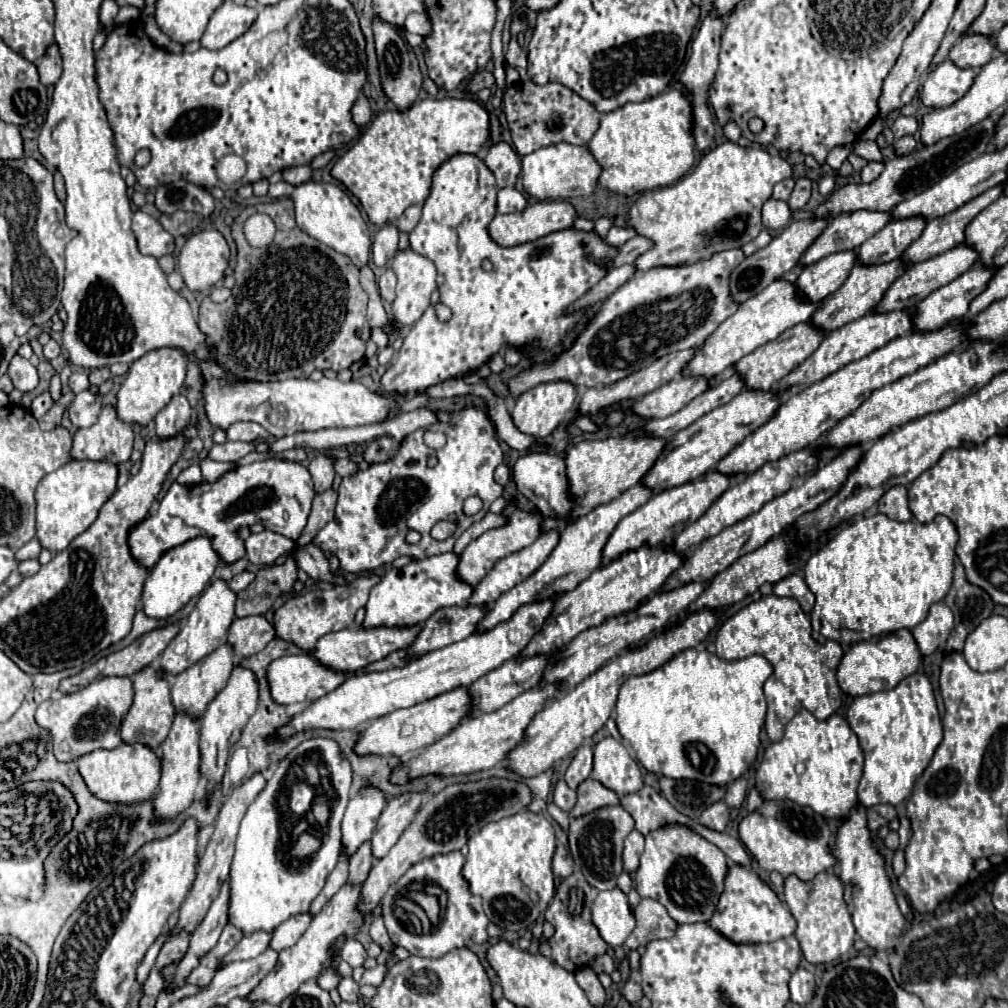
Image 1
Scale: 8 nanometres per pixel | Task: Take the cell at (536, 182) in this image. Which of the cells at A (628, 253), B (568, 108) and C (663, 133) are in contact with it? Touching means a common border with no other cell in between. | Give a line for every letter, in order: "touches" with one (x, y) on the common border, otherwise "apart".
A: apart
B: touches (546, 146)
C: touches (596, 161)

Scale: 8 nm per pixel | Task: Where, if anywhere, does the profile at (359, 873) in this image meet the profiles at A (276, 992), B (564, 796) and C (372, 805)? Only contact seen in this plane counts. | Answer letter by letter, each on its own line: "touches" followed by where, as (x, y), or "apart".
A: touches (355, 884)
B: apart
C: touches (358, 847)

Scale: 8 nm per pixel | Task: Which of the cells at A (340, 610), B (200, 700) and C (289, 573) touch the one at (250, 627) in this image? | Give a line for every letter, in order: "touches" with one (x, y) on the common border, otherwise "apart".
A: touches (274, 627)
B: touches (233, 648)
C: touches (251, 615)

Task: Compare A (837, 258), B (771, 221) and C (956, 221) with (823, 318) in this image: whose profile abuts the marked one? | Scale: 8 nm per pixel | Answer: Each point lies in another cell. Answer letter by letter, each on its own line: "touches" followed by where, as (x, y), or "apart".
A: touches (842, 284)
B: apart
C: touches (906, 259)

